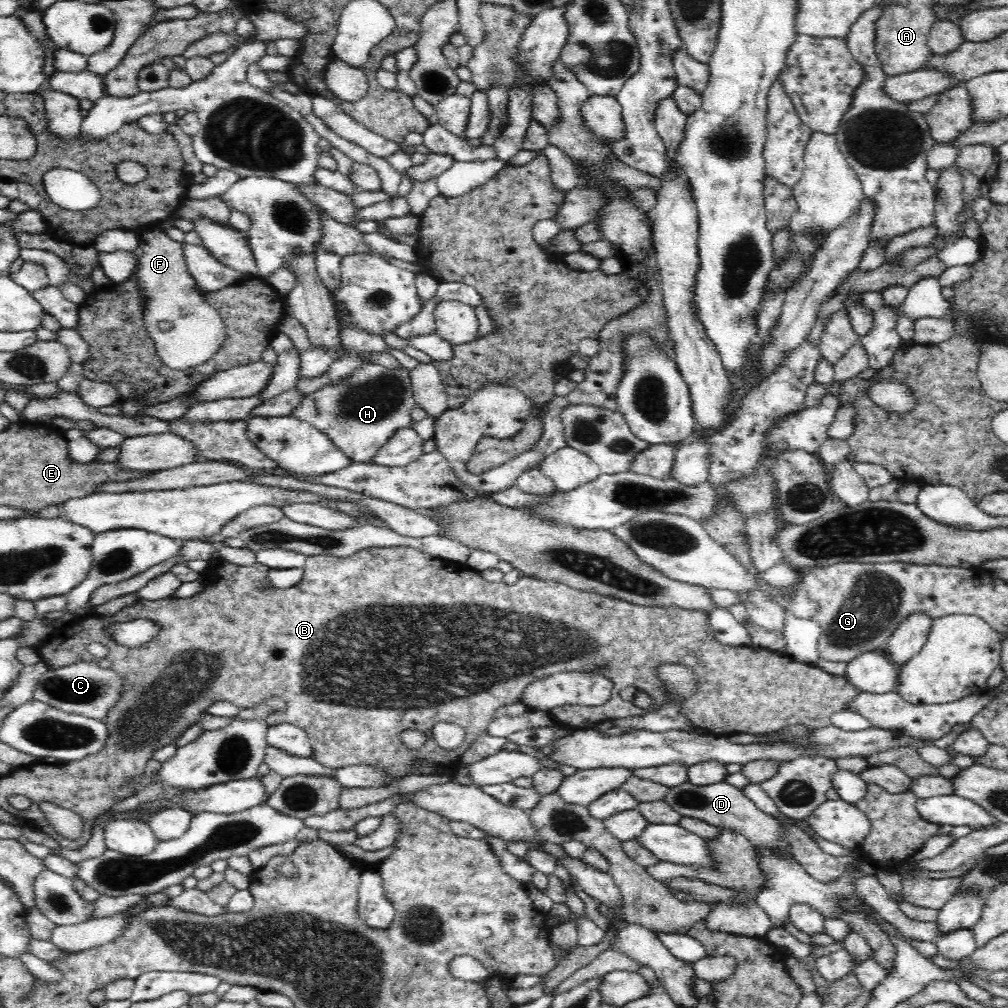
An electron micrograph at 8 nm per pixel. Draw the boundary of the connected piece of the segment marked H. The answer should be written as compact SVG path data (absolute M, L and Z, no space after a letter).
M372 363L360 366L352 376L340 382L305 395L291 415L330 437L352 462L368 463L395 432L411 426L414 421L411 410L415 406L410 371L404 367L386 368Z

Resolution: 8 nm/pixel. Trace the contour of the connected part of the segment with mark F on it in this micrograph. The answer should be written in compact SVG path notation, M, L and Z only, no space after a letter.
M158 226L140 231L139 264L136 268L140 287L146 295L144 322L158 356L171 369L199 368L212 358L227 335L220 313L203 297L203 290L188 272L183 245L166 235Z

